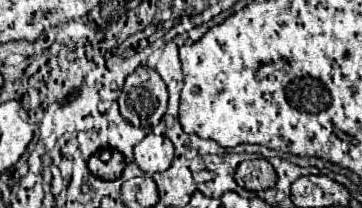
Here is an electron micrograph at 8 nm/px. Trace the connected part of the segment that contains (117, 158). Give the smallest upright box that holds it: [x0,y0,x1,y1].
[88,151,124,181]

